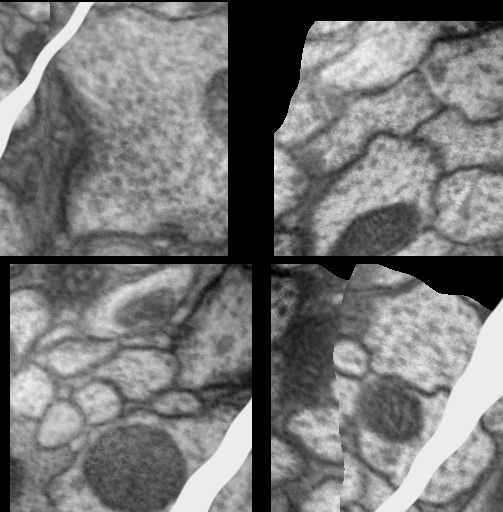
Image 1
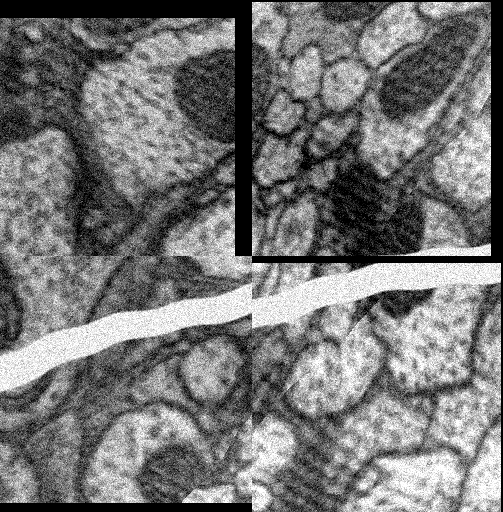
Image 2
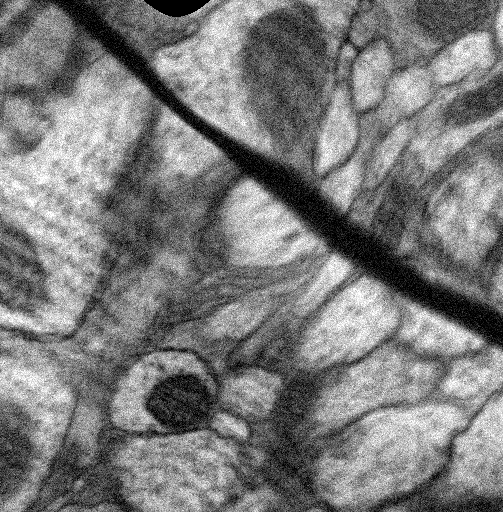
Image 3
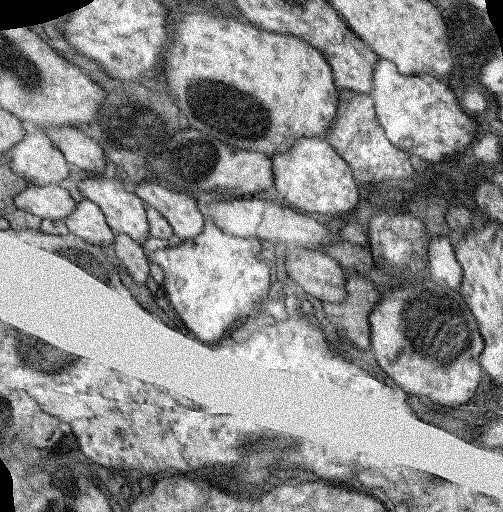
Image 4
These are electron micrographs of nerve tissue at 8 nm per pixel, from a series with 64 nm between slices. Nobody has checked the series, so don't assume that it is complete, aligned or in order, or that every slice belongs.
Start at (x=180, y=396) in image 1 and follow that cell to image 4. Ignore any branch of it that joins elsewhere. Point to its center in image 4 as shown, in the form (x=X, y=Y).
(x=131, y=256)

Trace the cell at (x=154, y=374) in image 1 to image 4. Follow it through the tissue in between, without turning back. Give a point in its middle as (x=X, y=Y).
(x=124, y=212)

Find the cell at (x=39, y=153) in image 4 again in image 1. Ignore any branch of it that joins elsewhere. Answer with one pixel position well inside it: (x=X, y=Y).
(x=28, y=392)

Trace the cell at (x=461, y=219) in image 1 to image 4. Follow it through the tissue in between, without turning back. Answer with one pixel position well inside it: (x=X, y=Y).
(x=311, y=175)

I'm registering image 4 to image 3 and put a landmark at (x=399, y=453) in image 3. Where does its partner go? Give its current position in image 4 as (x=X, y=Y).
(x=421, y=109)

